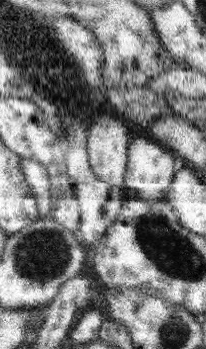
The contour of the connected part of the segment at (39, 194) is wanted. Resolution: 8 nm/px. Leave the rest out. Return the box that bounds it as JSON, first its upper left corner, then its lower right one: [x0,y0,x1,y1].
[21,157,50,219]

